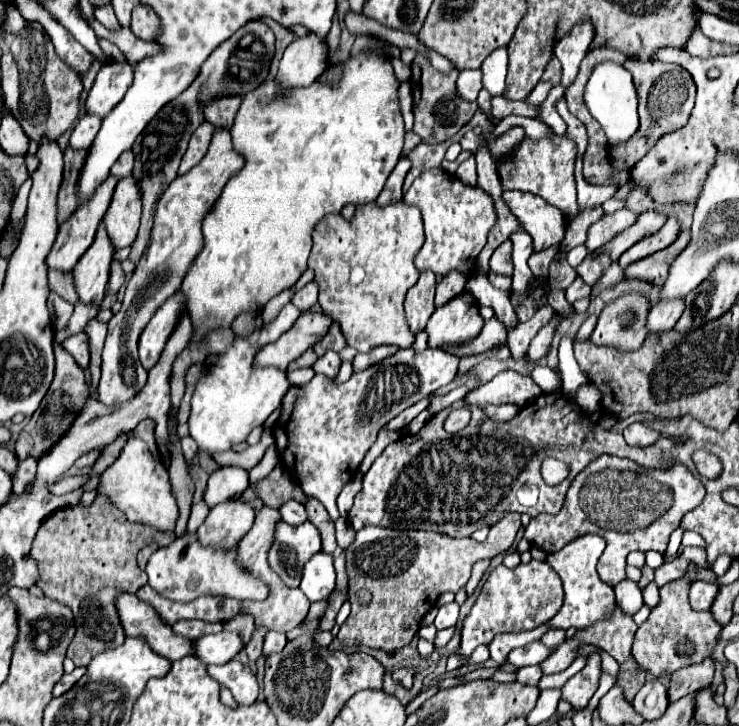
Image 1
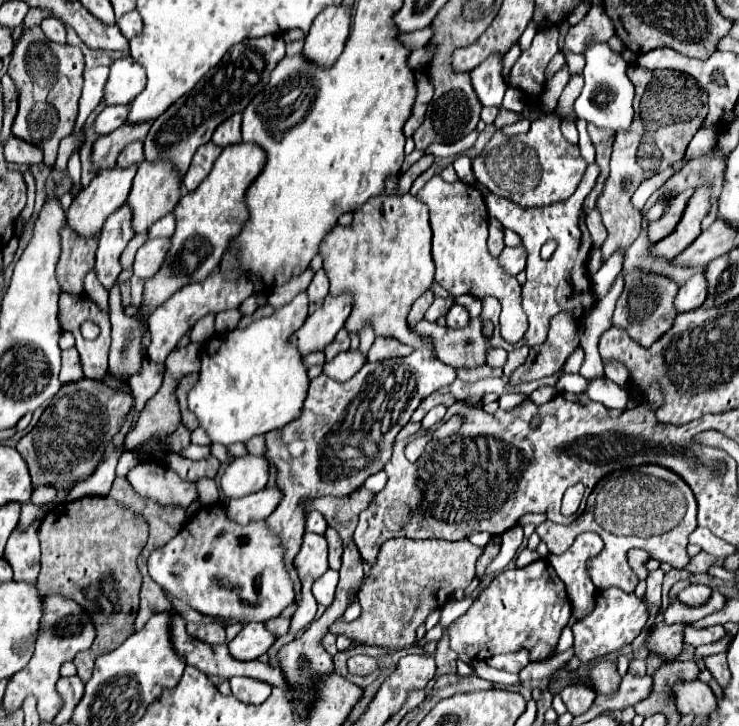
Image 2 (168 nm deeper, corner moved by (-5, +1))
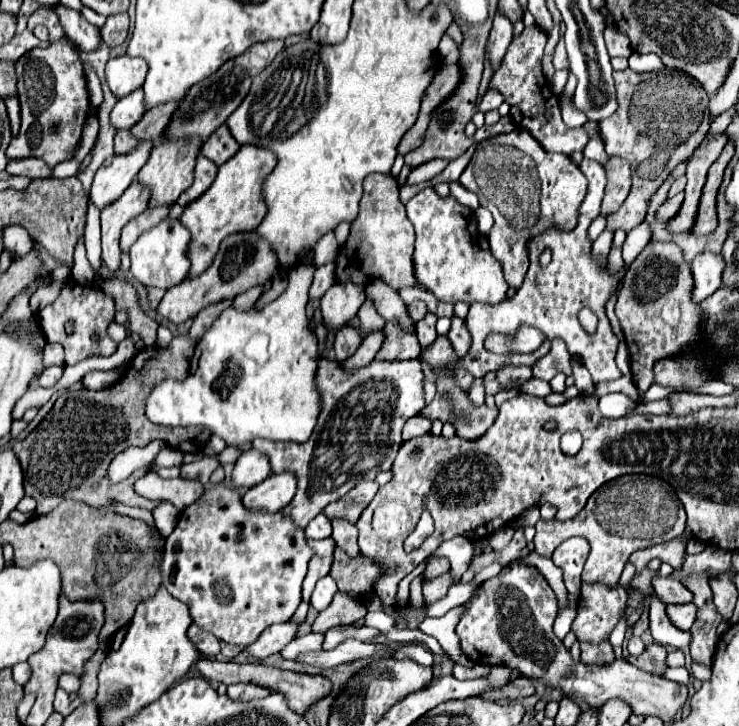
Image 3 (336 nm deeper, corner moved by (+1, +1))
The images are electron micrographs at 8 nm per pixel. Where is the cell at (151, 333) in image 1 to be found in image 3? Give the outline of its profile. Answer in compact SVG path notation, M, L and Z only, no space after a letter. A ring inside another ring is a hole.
M235 233L229 235L215 257L215 263L201 273L199 277L185 279L179 285L167 289L161 303L157 305L157 315L171 321L171 323L183 323L187 319L193 319L201 309L219 303L223 299L233 299L239 293L249 291L251 287L265 285L271 281L277 273L277 257L271 253L267 241L263 241L257 233Z

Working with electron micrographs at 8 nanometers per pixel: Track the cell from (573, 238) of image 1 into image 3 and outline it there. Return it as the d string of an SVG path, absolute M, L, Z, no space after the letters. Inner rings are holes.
M631 69L613 73L619 107L607 119L601 121L601 133L607 155L619 155L629 161L633 169L633 185L629 197L615 213L607 215L607 229L631 231L637 227L645 213L649 197L667 179L669 171L687 159L693 149L705 139L709 129L709 95L691 75L677 69L663 69L655 73L635 73ZM657 127L657 129L655 129ZM661 127L681 127L681 143L669 147L661 139Z

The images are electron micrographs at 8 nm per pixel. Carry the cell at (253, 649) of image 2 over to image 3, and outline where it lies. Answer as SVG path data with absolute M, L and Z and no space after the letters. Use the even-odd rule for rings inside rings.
M287 621L287 623L279 623L279 625L271 625L267 627L257 641L253 641L251 645L245 647L245 651L255 657L255 659L265 659L273 653L279 653L297 633L299 623L295 621Z

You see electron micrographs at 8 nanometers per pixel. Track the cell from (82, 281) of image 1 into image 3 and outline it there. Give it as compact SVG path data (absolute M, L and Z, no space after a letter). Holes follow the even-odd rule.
M133 181L115 203L101 209L101 261L109 271L115 273L119 269L121 229L139 213L143 213L143 209L147 209L147 201L149 189Z

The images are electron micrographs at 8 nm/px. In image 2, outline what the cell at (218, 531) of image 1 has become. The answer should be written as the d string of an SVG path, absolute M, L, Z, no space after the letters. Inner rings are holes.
M265 487L257 493L239 499L229 499L227 503L229 519L239 523L249 523L253 519L267 519L273 513L273 509L277 509L279 503L281 503L281 489Z

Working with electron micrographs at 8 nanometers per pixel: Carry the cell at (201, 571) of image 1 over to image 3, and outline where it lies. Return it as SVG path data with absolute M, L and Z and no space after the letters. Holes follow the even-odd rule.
M215 485L215 487L207 489L207 491L203 493L203 497L197 499L193 505L189 505L187 509L183 509L183 513L179 515L179 521L177 521L175 531L167 537L165 555L163 555L163 561L161 561L161 579L163 579L161 585L163 585L165 589L169 589L169 593L171 593L173 597L177 597L179 601L187 603L193 623L197 623L201 629L213 633L215 637L219 637L219 639L223 639L223 641L227 641L227 643L245 647L245 645L249 645L251 641L255 641L255 637L259 637L259 633L261 633L265 627L269 627L269 625L273 625L273 623L285 623L285 621L291 619L291 615L295 613L295 609L297 609L299 603L301 603L301 583L303 583L303 579L305 579L307 563L309 563L311 557L313 557L313 553L311 553L311 547L305 543L303 529L295 527L289 517L283 517L281 513L267 515L267 513L259 513L259 511L249 511L249 509L243 507L241 495L239 495L235 489L229 489L229 487L223 487L223 485Z

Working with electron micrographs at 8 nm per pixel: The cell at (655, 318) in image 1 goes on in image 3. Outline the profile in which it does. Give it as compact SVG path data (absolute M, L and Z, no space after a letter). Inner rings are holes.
M701 253L699 257L695 257L695 261L691 265L691 273L693 273L691 299L699 303L721 287L719 281L721 281L721 273L723 273L723 257L719 253L717 255Z

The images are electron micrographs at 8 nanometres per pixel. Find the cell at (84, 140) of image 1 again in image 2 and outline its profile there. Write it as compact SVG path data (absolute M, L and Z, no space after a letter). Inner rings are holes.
M111 105L111 107L105 107L99 113L93 129L99 135L107 135L107 133L115 131L117 127L121 127L127 121L127 113L129 113L129 105Z

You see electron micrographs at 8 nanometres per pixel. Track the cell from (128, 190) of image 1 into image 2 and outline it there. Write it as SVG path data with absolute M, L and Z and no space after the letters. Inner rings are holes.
M143 161L139 165L139 171L135 175L131 193L129 193L129 207L133 211L133 229L135 233L147 231L155 221L159 221L163 215L171 213L181 199L181 175L169 161Z

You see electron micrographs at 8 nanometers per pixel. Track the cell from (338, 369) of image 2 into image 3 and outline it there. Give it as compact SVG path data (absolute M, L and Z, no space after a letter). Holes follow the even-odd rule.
M381 331L365 335L365 337L363 337L363 341L361 341L361 345L359 345L359 349L357 349L349 359L341 361L339 365L341 365L343 369L359 369L359 367L369 365L369 363L373 361L375 353L379 351L381 341L383 341L383 333L381 333Z

